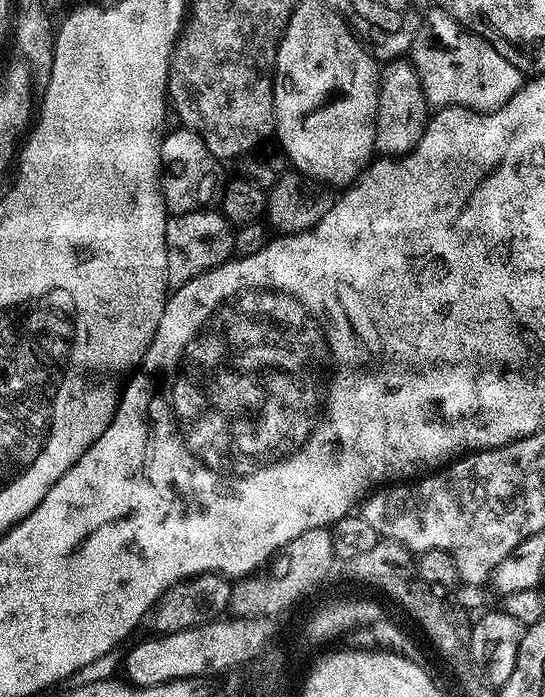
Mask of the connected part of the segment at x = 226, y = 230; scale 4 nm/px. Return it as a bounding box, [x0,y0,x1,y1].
[166,210,237,286]

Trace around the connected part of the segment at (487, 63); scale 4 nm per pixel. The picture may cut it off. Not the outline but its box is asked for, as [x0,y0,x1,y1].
[410,6,525,113]

